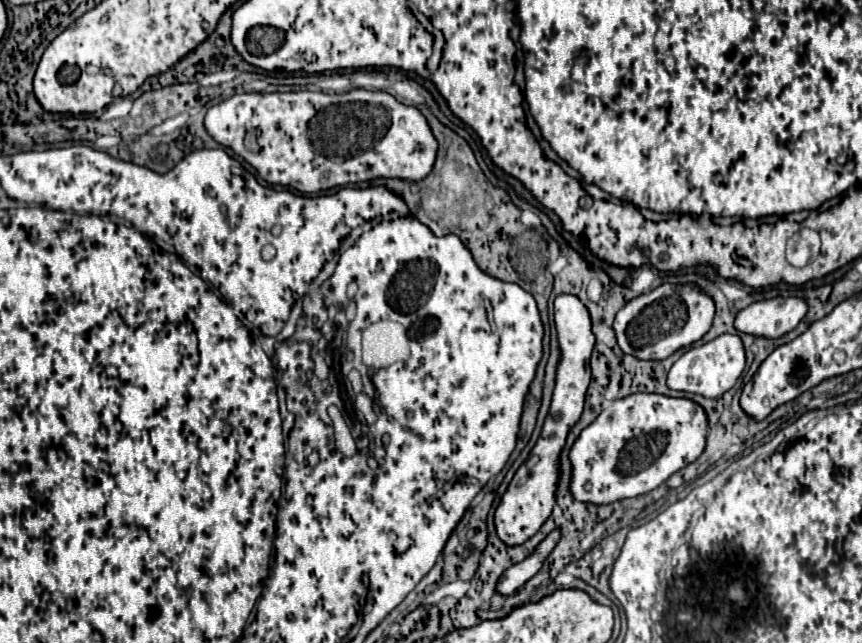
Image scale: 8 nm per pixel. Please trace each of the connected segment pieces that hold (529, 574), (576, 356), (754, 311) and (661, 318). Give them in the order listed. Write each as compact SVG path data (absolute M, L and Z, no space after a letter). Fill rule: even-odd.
M556 529L556 531L552 531L552 533L538 545L538 549L536 549L528 559L524 559L524 561L516 563L514 567L506 569L506 571L502 573L498 585L496 585L496 593L504 595L504 597L516 593L528 579L532 579L532 577L540 571L546 555L554 549L554 545L558 543L558 539L560 539L560 531Z
M560 295L554 299L554 323L556 323L556 333L558 333L560 361L556 367L556 385L552 393L550 411L546 415L540 439L536 441L534 449L516 471L514 479L510 481L494 513L496 535L508 547L522 545L524 541L528 541L532 535L536 535L542 523L550 517L552 507L554 507L556 483L558 483L558 457L566 443L566 435L570 427L582 415L584 395L590 383L590 353L594 347L594 335L592 335L588 309L580 303L578 297Z
M774 297L768 301L756 301L742 309L734 319L734 327L740 333L754 337L778 339L792 331L802 321L806 311L808 305L804 299Z
M664 283L654 291L628 301L614 319L614 333L620 349L644 361L662 361L674 351L696 343L712 325L714 301L694 285Z

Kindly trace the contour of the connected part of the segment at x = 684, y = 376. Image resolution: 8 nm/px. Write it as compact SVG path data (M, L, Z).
M720 335L710 343L704 343L700 347L692 347L690 351L686 351L668 371L666 383L674 391L696 393L696 395L716 399L734 387L736 379L744 371L744 365L746 365L746 355L744 355L744 345L742 345L740 337L738 335Z

